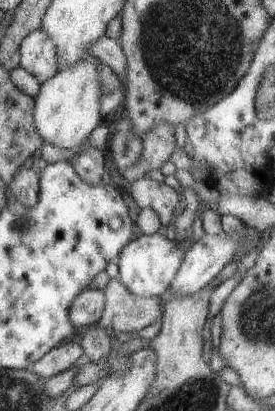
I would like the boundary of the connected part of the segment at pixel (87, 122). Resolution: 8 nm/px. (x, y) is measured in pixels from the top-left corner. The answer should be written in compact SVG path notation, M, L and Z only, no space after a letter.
M92 55L82 57L80 61L62 67L54 77L36 87L34 125L38 129L42 144L52 143L60 149L81 147L90 133L102 123L102 85L96 61L98 59Z

